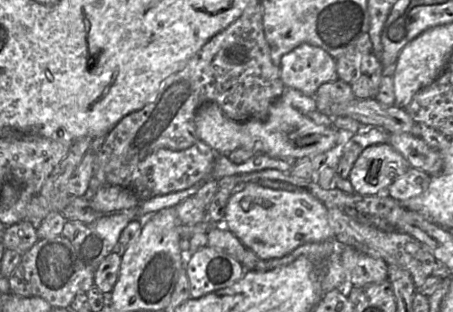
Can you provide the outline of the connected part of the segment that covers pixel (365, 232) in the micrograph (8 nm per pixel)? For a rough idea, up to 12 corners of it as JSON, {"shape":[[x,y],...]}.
{"shape":[[327,207],[333,239],[407,271],[415,288],[436,265],[412,236]]}

